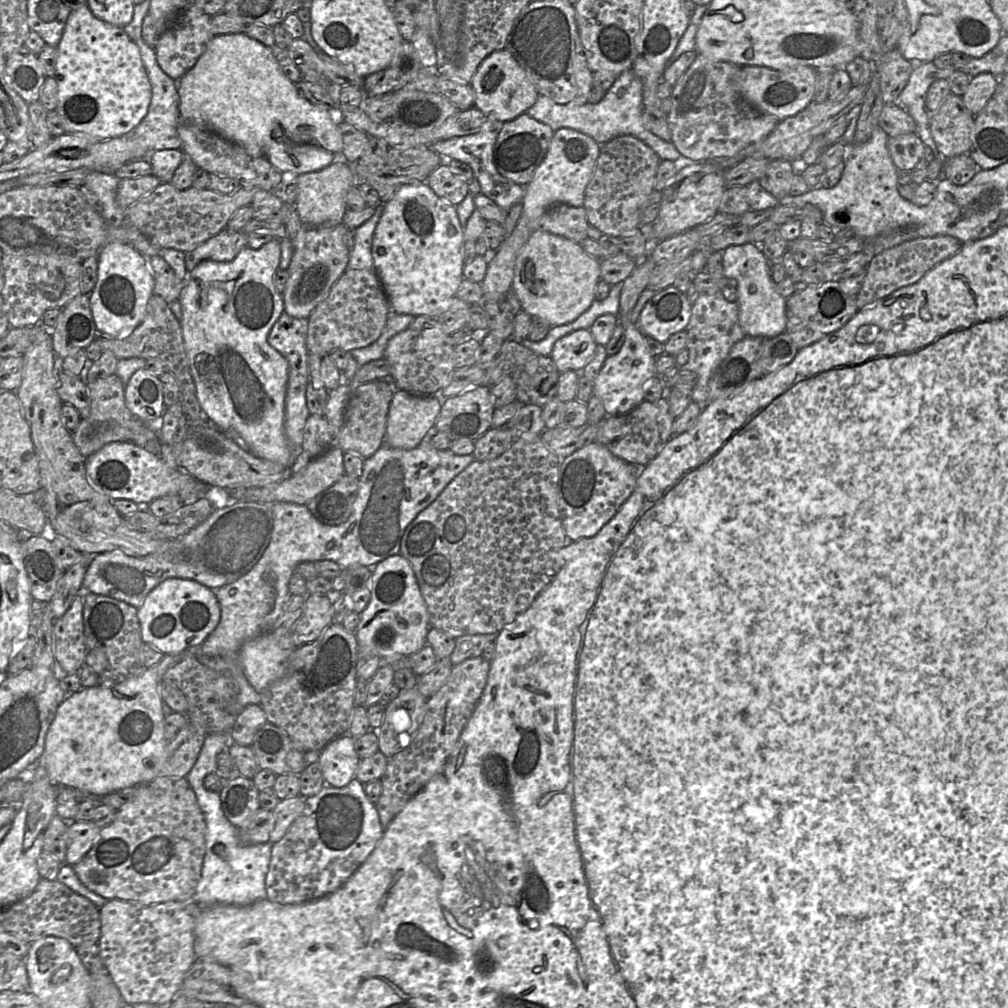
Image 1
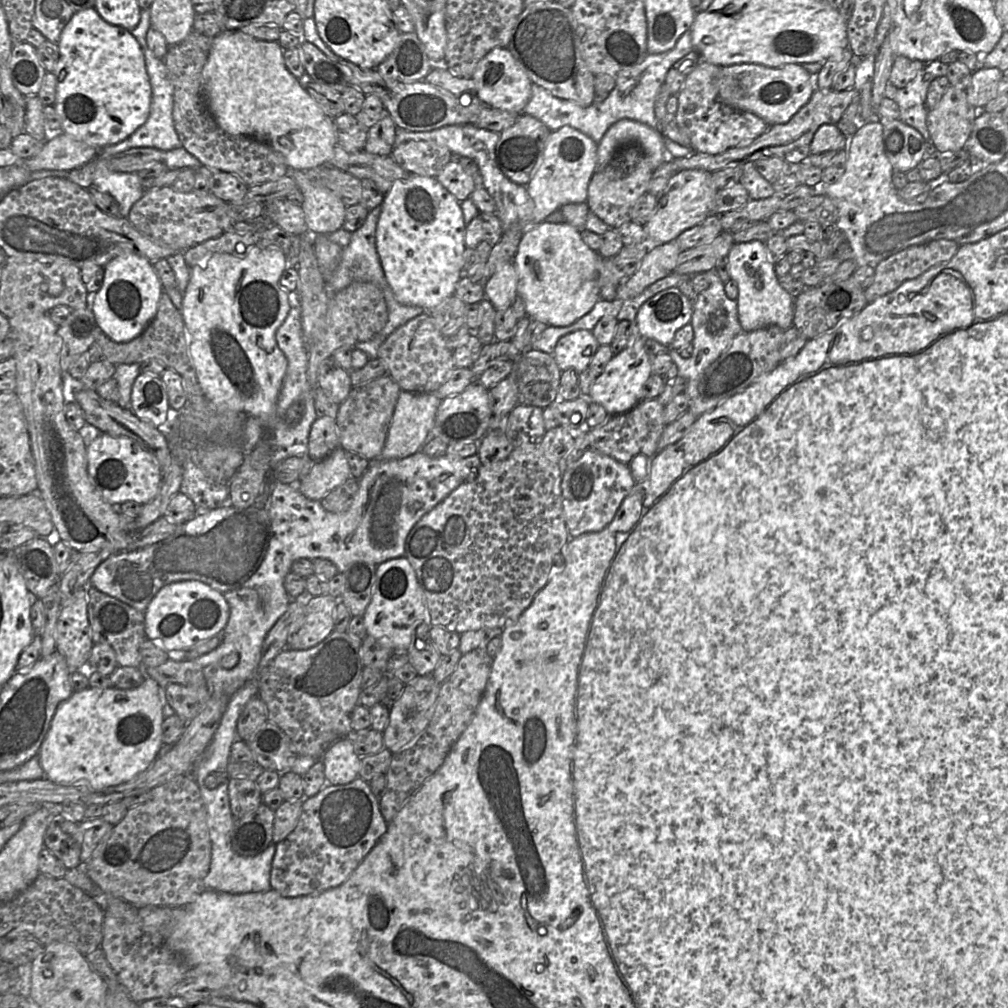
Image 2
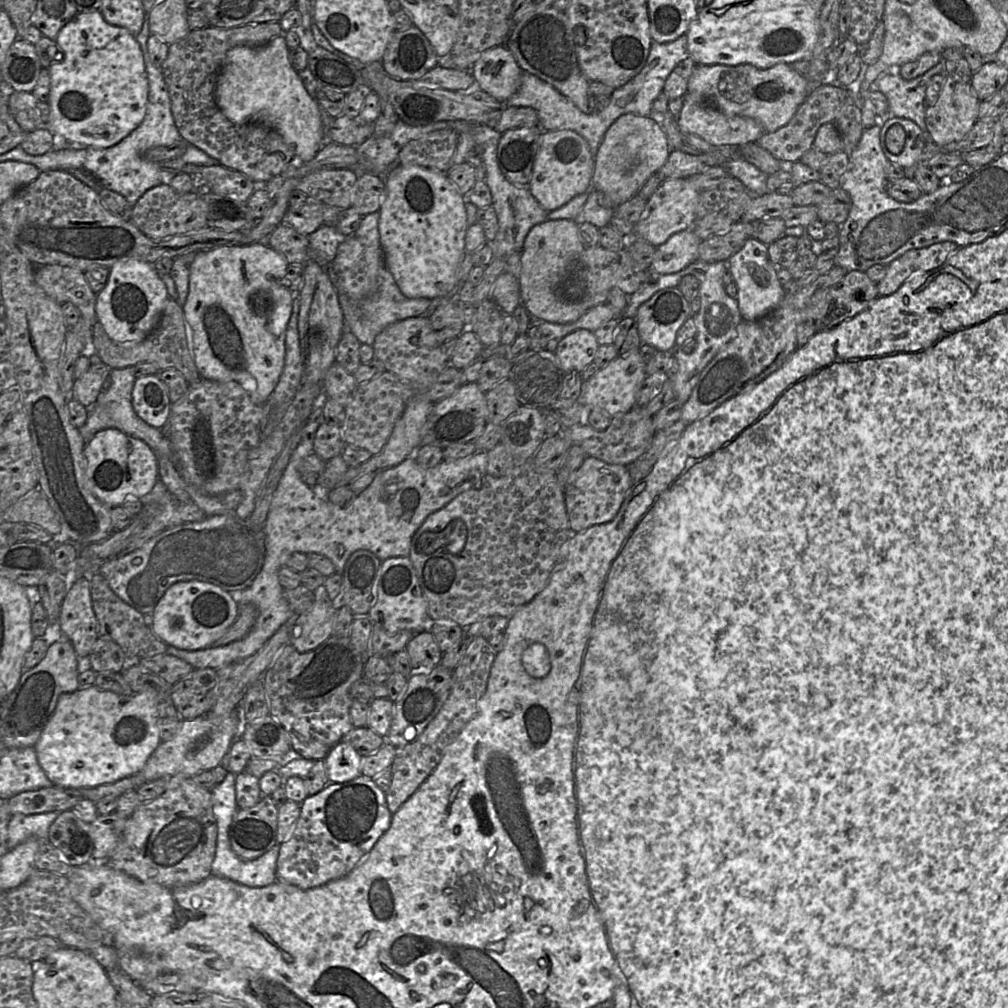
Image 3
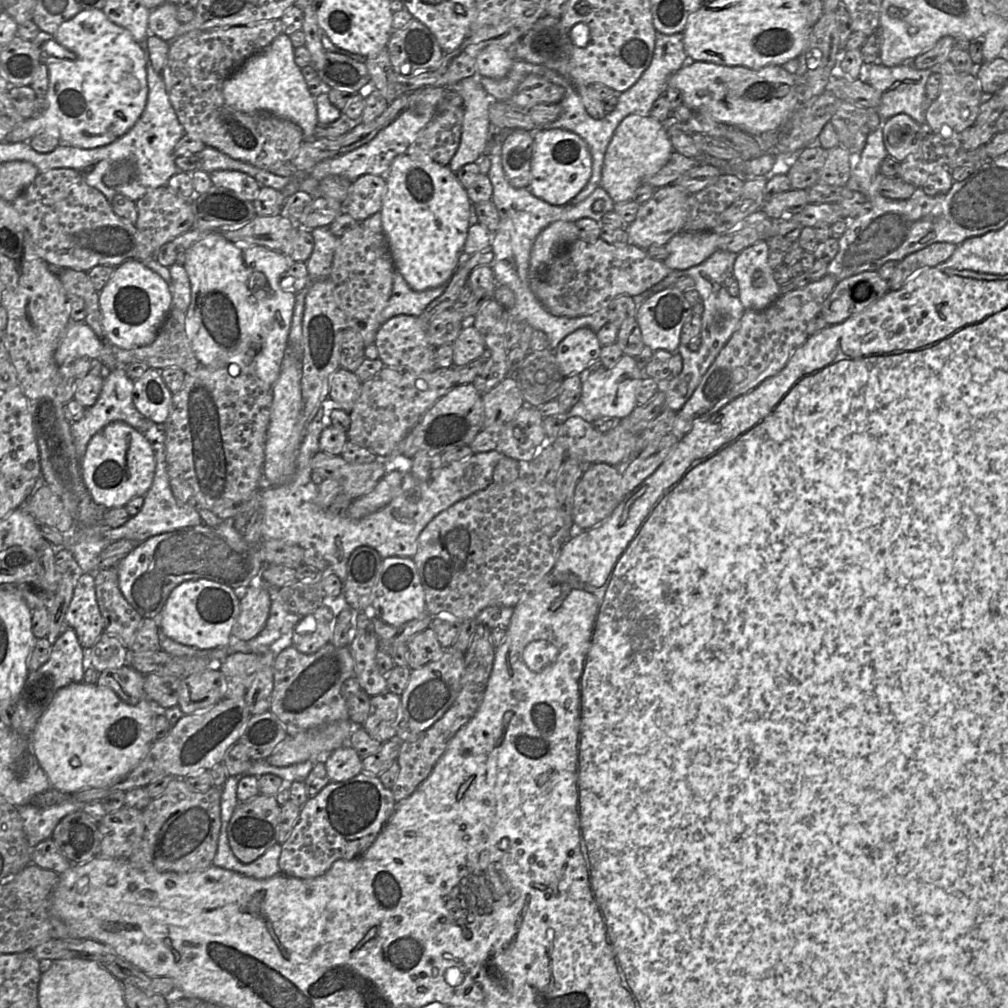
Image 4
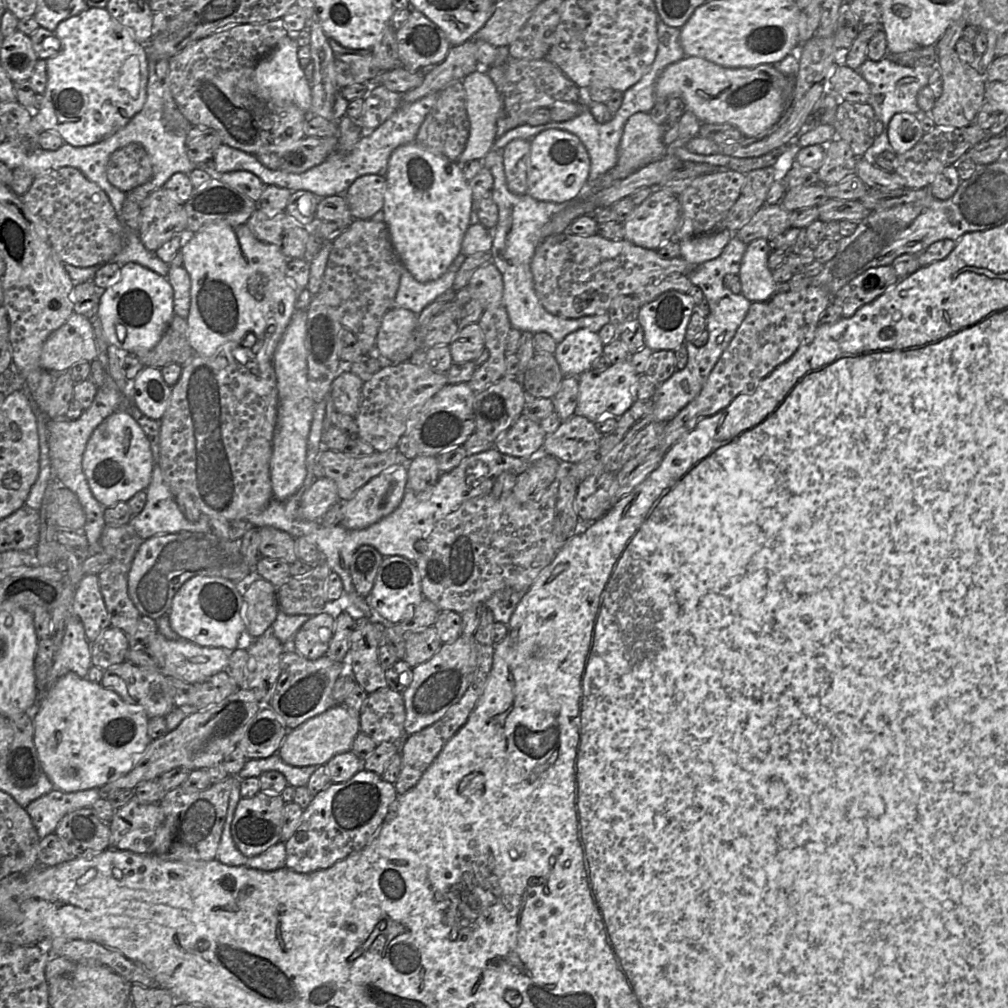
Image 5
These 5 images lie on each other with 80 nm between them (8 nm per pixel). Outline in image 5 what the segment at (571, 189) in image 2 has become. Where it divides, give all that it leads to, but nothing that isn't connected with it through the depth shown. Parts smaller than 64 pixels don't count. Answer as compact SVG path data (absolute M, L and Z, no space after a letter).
M549 129L540 132L530 140L527 167L528 191L532 198L562 203L575 199L587 182L590 158L580 139L568 131Z

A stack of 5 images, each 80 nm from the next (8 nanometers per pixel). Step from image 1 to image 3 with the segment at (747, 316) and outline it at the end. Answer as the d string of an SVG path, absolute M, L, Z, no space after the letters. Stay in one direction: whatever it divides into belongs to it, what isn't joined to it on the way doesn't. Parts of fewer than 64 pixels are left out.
M751 237L738 252L727 260L727 263L737 285L737 303L742 321L755 321L766 316L785 298L786 294L778 281L775 266L768 258L766 244Z

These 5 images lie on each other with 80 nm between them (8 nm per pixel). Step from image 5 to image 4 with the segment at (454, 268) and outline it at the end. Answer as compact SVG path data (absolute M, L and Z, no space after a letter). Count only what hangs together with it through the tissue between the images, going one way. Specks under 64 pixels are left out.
M395 270L392 295L380 314L380 325L401 314L419 317L426 307L445 291L446 287L447 284L443 284L424 291L415 291L410 288L403 276Z

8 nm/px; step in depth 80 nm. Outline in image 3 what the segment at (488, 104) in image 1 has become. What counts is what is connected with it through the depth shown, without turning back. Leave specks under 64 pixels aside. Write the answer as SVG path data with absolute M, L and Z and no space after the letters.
M505 45L485 50L471 69L480 89L505 102L519 90L523 70Z

